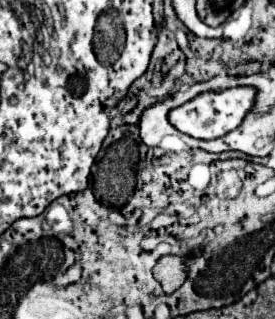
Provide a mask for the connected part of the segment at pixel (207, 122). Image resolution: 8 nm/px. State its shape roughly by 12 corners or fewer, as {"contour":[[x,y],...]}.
{"contour":[[253,86],[203,92],[167,118],[183,134],[213,140],[241,126]]}

